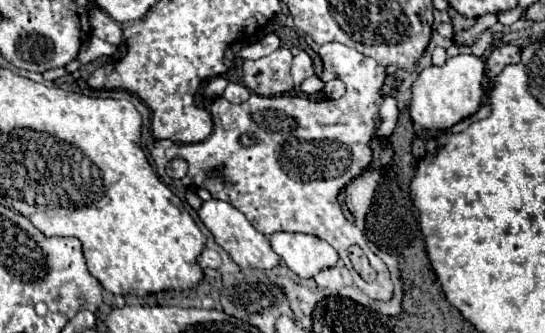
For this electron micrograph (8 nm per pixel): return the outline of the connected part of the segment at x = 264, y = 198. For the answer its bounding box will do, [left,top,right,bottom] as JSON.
[150,43,394,301]

